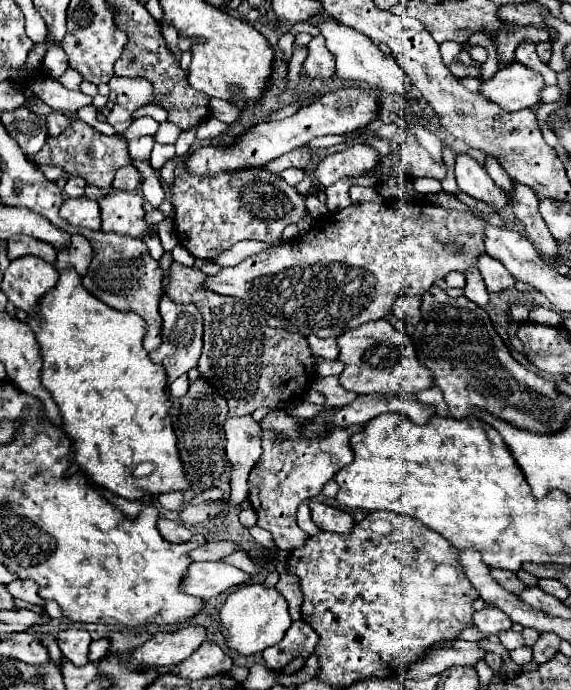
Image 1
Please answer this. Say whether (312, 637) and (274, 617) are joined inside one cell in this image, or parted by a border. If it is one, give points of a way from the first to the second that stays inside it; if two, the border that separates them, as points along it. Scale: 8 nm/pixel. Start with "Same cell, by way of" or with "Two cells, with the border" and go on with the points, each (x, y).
Two cells, with the border (262, 653), (264, 650), (279, 644), (293, 622)

